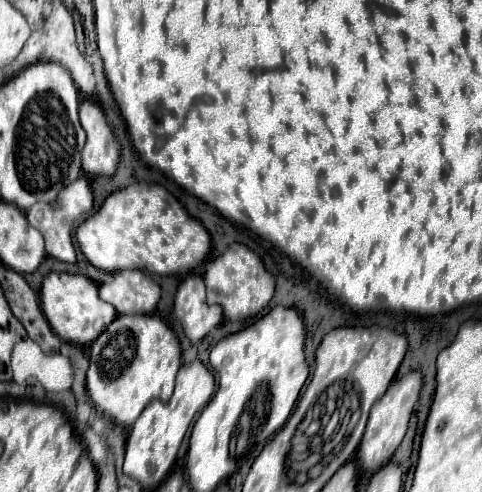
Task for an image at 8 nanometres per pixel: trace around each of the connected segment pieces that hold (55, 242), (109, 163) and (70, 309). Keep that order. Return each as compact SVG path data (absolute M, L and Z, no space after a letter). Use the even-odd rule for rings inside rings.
M82 175L82 177L78 177L78 181L72 181L68 187L64 187L58 193L58 199L54 203L38 203L38 205L30 207L26 211L26 219L34 229L38 229L42 233L48 255L52 255L60 261L66 261L66 263L74 263L76 253L74 253L74 247L72 247L70 233L72 233L74 221L88 211L92 211L92 189L90 189L88 177Z
M84 99L80 105L80 123L86 131L86 145L82 149L82 167L88 175L110 177L118 167L120 145L110 127L104 107L94 99Z
M58 271L48 273L42 281L40 301L54 333L58 333L58 337L62 337L64 341L74 341L78 345L92 343L94 337L98 337L98 333L102 333L102 329L106 329L106 325L116 317L116 309L98 297L98 285L82 275Z

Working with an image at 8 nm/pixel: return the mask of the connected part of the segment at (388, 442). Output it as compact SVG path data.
M416 369L416 371L410 371L408 375L404 375L402 379L394 379L390 383L388 391L374 403L364 437L358 447L358 459L360 459L360 465L364 471L372 471L372 473L378 471L382 465L386 465L386 461L390 461L390 457L398 449L398 445L402 443L402 439L406 435L408 421L410 421L410 415L418 401L420 387L422 387L422 373Z

